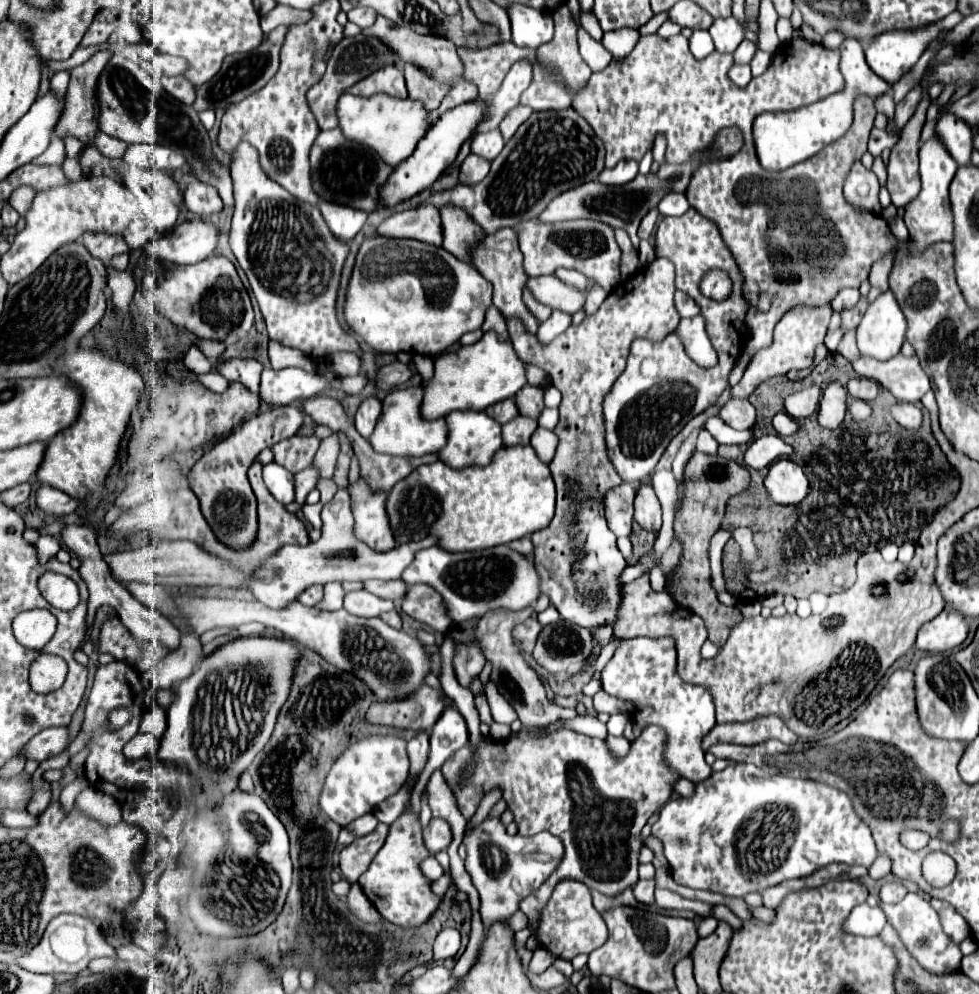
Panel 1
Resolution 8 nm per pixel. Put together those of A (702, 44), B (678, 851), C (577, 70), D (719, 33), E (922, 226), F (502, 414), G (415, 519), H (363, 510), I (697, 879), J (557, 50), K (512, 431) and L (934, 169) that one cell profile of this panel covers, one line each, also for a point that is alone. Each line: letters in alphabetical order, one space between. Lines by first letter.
A
B I
C J
D
E L
F
G
H
K

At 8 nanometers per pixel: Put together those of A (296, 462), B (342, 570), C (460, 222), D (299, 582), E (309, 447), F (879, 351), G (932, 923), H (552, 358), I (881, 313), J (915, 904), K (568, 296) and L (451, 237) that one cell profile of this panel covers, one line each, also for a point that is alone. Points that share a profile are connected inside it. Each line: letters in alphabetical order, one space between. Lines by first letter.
A E
B D
C L
F I
G J
H
K

